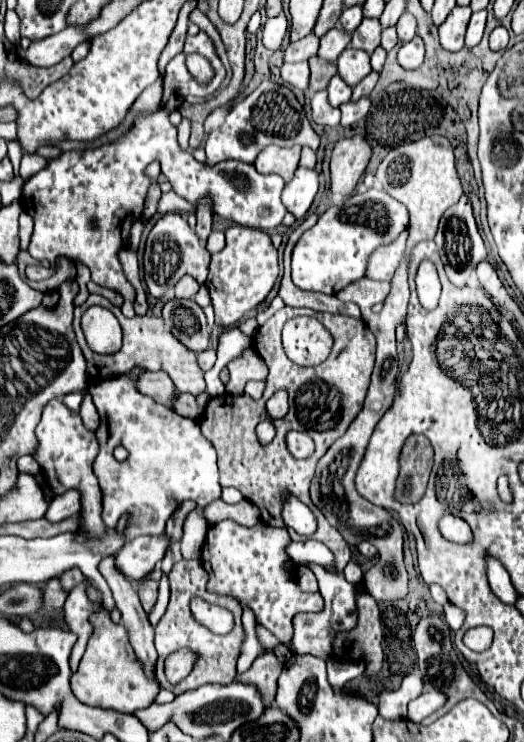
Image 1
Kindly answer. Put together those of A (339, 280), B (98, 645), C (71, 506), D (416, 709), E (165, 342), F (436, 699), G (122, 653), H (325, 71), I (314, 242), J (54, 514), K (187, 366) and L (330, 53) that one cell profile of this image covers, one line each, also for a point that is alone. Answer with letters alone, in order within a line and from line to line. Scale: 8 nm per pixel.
A I
B G
C J
D F
E K
H
L

